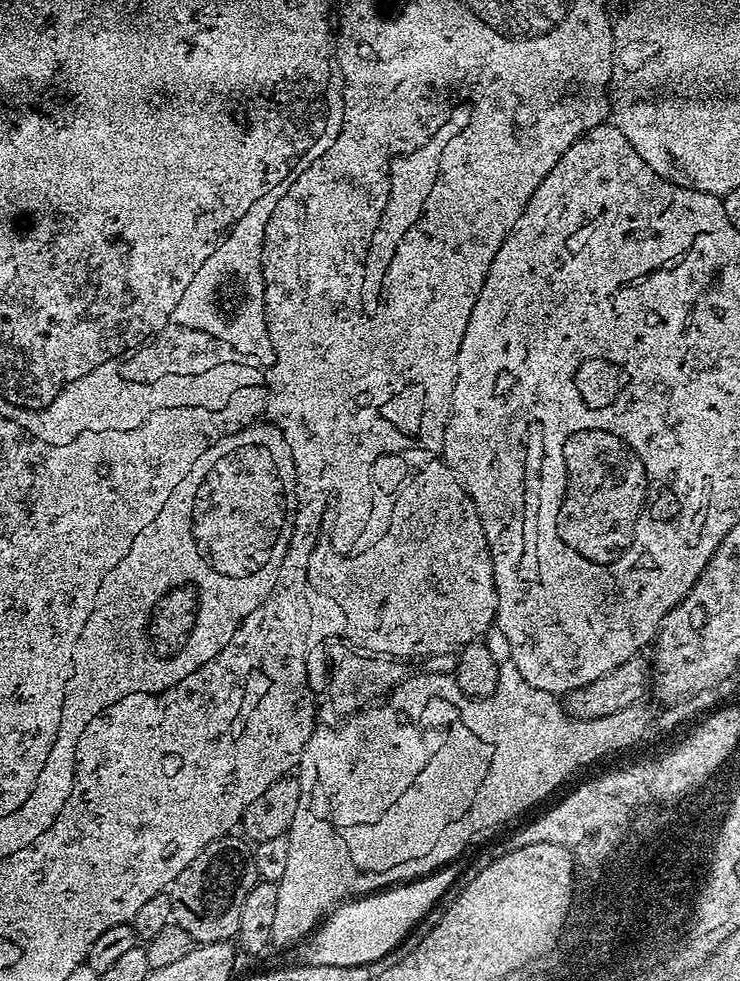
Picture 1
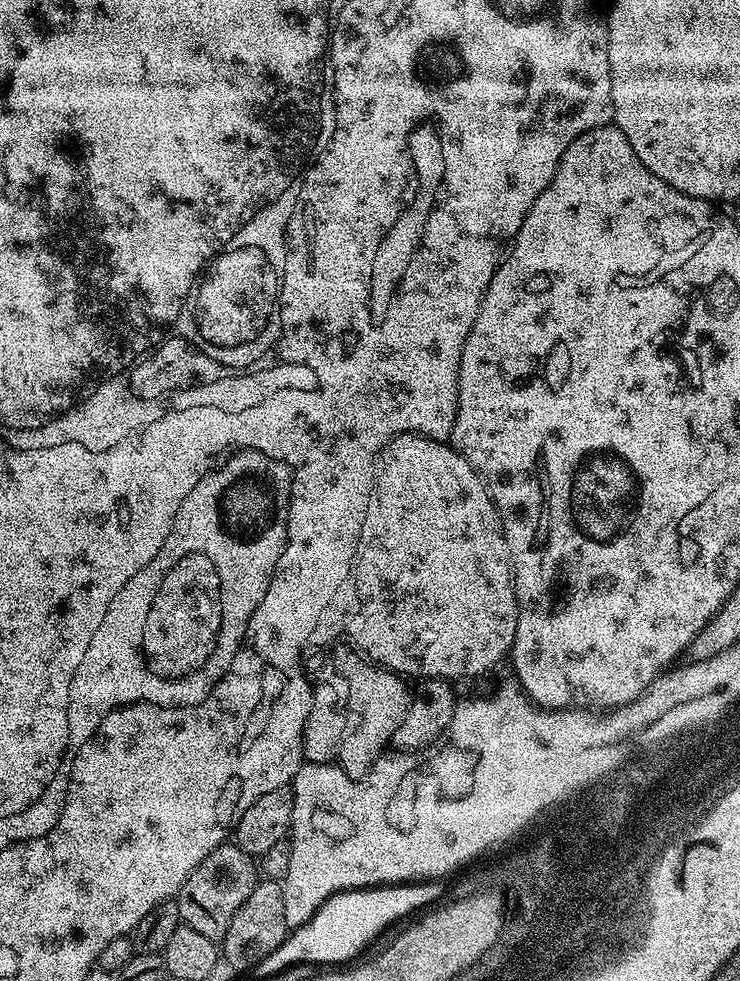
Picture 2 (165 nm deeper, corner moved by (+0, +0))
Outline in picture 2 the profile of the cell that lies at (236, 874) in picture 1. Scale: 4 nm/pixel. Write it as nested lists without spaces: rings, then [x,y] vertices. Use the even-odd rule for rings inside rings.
[[[225,842],[206,854],[197,868],[184,877],[178,888],[180,919],[187,927],[198,930],[205,938],[223,941],[230,926],[230,918],[250,898],[258,879],[258,864],[253,857],[247,856],[234,842]],[[257,872],[257,873],[256,873]]]

